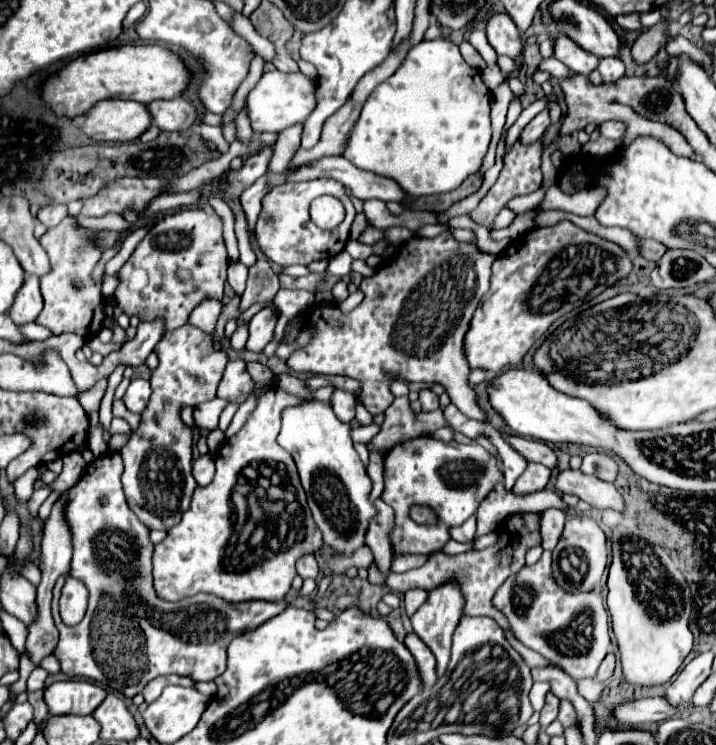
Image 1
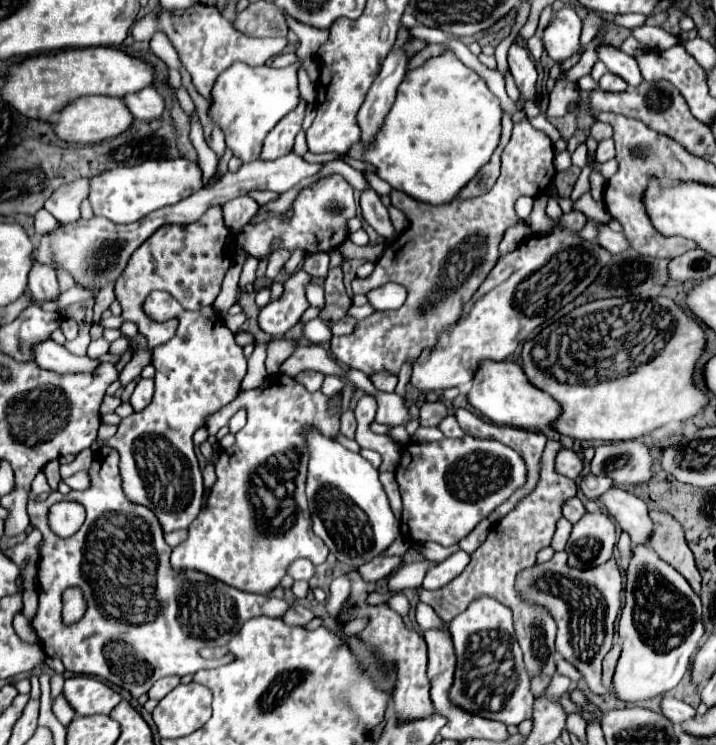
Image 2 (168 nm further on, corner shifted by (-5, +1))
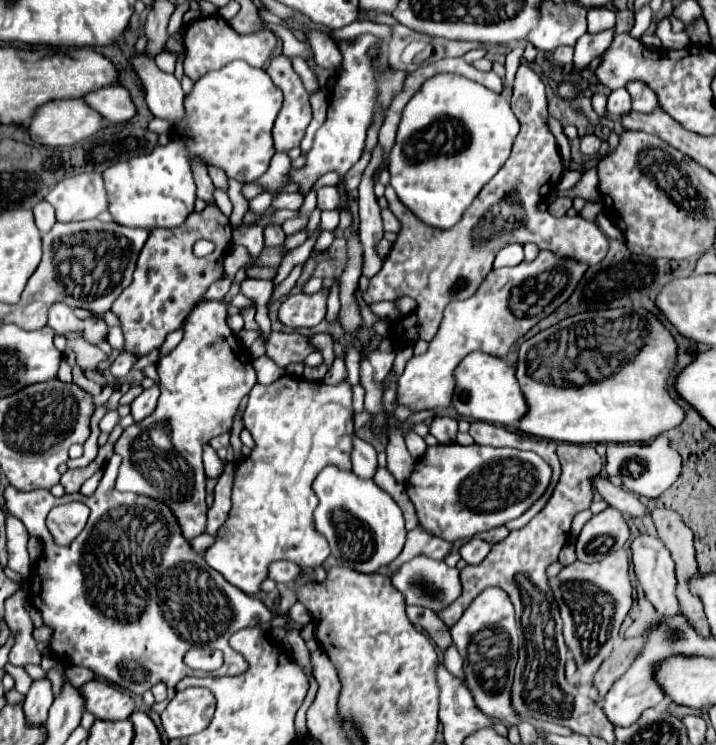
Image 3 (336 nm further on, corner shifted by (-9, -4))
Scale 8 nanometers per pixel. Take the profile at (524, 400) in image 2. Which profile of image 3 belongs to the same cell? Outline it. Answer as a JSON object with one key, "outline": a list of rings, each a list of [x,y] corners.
{"outline":[[[488,353],[466,355],[462,359],[462,365],[458,365],[458,371],[454,371],[454,381],[456,381],[456,389],[450,405],[464,419],[468,417],[474,421],[514,427],[526,413],[526,401],[514,377],[514,367],[510,367],[500,357],[492,357]]]}

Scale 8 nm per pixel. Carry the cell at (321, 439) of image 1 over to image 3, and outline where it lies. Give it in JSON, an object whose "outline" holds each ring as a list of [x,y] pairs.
{"outline":[[[326,467],[316,477],[314,491],[320,499],[314,511],[316,529],[328,539],[332,555],[340,565],[360,573],[376,573],[402,553],[406,541],[402,511],[374,481],[360,479],[352,471]]]}

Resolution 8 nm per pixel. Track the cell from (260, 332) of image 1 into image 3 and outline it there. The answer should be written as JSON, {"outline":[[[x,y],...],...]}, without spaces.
{"outline":[[[320,289],[314,295],[306,295],[306,293],[288,295],[288,299],[284,299],[284,303],[280,305],[278,317],[286,327],[312,329],[326,315],[326,301],[328,301],[328,289]]]}

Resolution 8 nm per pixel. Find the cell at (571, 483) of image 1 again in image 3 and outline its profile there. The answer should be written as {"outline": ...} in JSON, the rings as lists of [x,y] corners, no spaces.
{"outline":[[[650,535],[636,537],[632,543],[632,561],[646,599],[654,609],[660,615],[678,615],[674,561],[664,543]]]}

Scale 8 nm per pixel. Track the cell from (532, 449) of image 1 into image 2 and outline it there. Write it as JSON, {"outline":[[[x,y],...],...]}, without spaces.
{"outline":[[[558,450],[556,454],[556,460],[554,460],[554,466],[556,466],[556,472],[562,474],[562,476],[568,476],[572,480],[576,480],[582,472],[582,458],[574,452],[574,450]]]}

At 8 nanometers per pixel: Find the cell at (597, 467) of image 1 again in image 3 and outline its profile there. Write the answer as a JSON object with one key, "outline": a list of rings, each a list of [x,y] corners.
{"outline":[[[658,435],[650,443],[622,443],[622,445],[612,443],[608,445],[606,473],[620,477],[622,485],[636,495],[642,495],[648,499],[660,497],[668,487],[674,485],[674,481],[680,477],[680,471],[682,471],[682,457],[670,445],[666,435]]]}

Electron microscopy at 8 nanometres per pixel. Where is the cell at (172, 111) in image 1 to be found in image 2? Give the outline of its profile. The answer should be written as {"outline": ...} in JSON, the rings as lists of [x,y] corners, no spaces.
{"outline":[[[144,88],[136,94],[124,96],[122,100],[130,108],[132,116],[138,120],[158,120],[166,110],[164,96],[154,88]]]}

